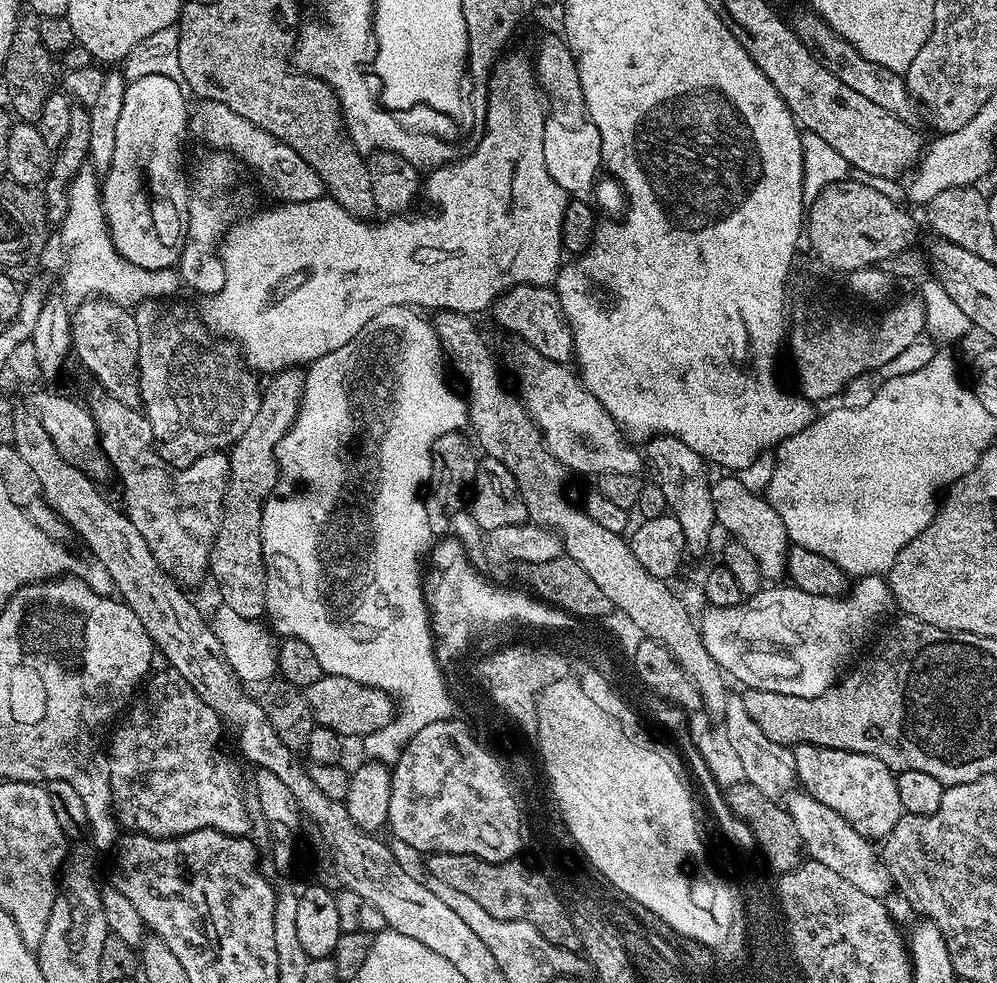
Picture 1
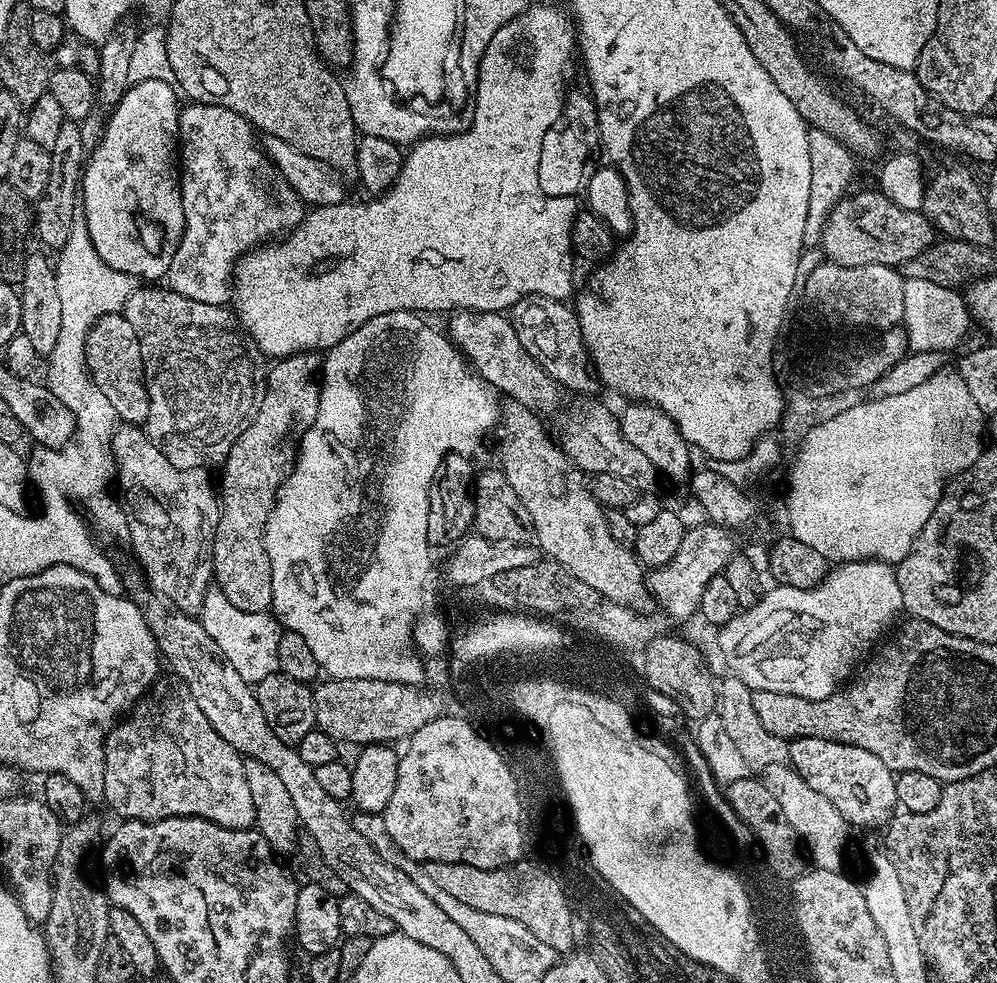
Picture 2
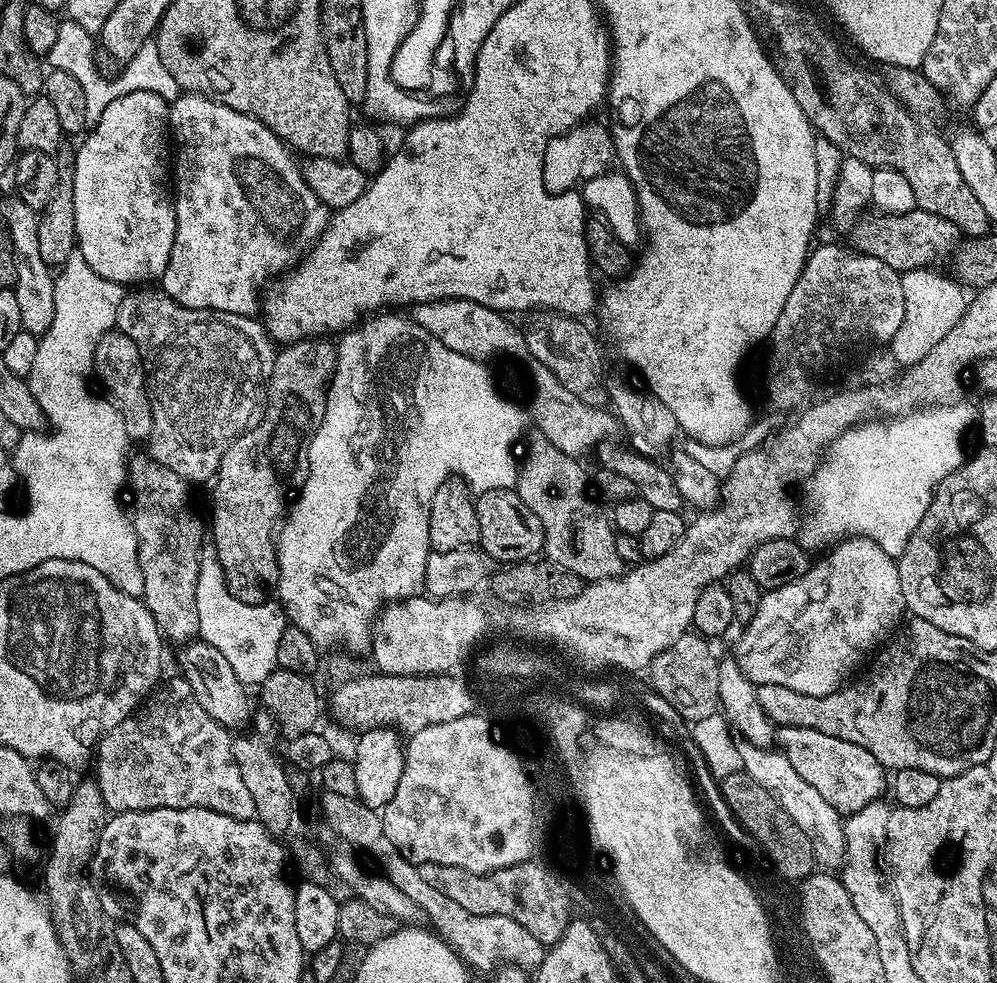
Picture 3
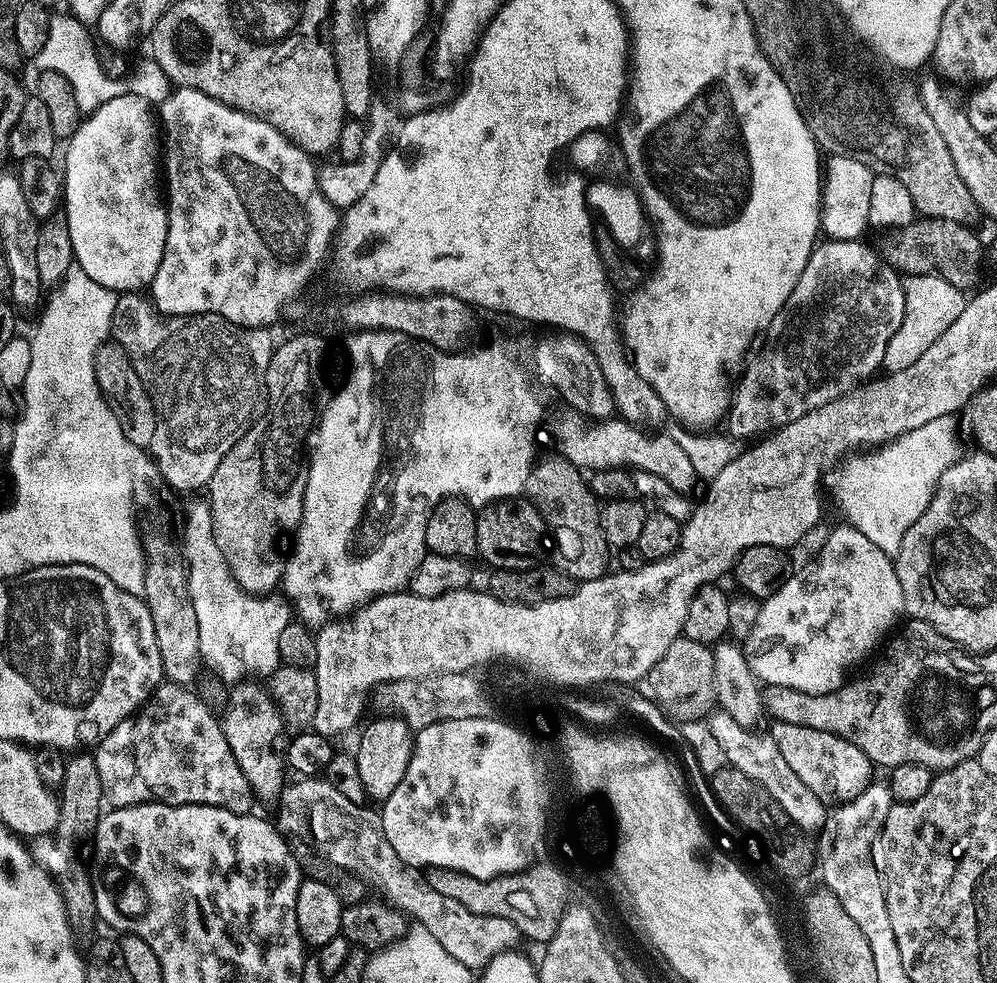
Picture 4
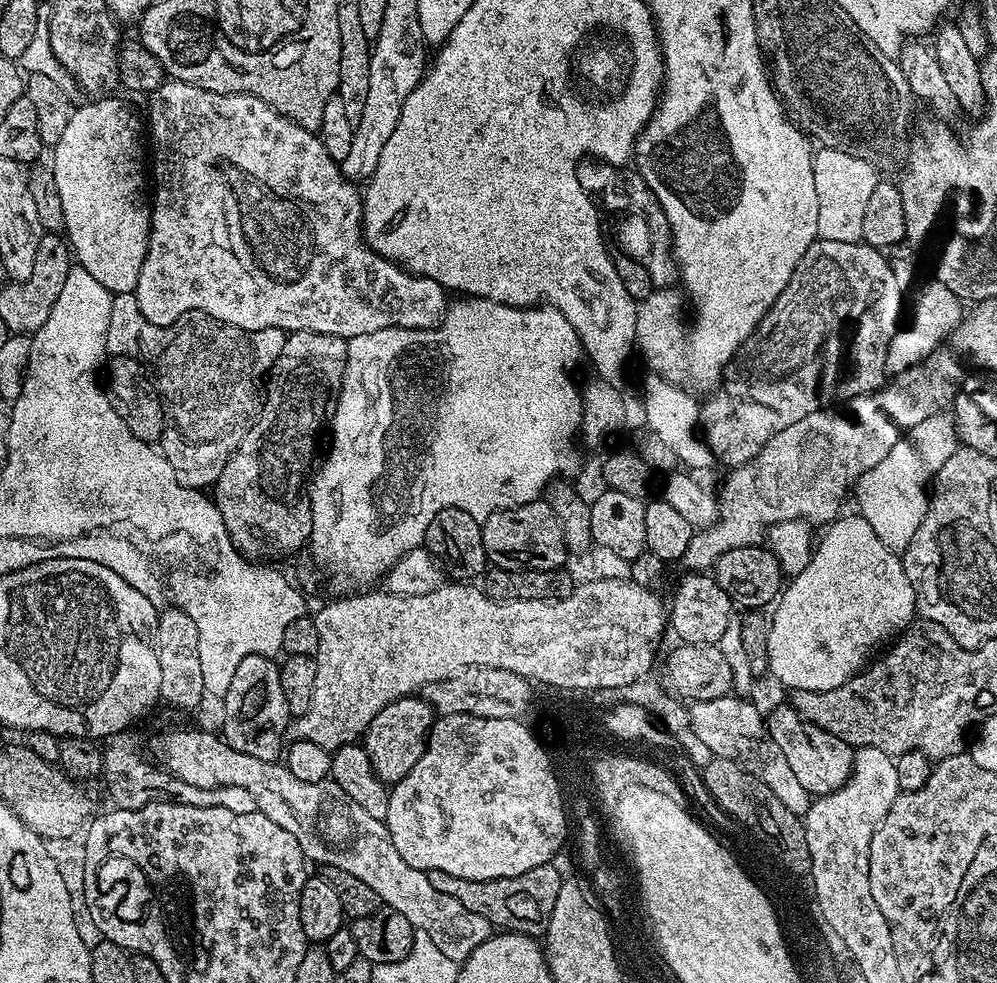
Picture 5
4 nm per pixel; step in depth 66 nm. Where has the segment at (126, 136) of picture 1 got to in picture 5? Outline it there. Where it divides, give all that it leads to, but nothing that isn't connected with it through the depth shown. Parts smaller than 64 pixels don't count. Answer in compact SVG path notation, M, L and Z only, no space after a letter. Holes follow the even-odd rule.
M96 98L93 104L84 104L75 109L72 113L72 117L70 118L70 122L66 122L66 130L62 130L62 138L58 138L58 142L51 149L52 152L52 161L50 161L50 167L52 173L54 174L54 182L58 182L58 198L62 198L62 214L64 215L64 232L66 233L66 239L70 245L71 251L74 253L75 259L78 261L79 267L85 268L87 272L90 274L94 274L94 278L98 278L98 282L102 282L102 286L106 286L106 290L110 293L118 293L118 292L131 292L135 293L136 283L138 282L138 274L142 270L142 262L146 258L146 254L148 253L148 235L150 234L150 230L152 229L152 218L150 215L150 204L146 199L146 192L144 196L143 188L144 188L144 180L146 184L146 148L140 145L140 132L136 129L136 120L132 117L132 112L127 108L126 105L123 104L120 100L104 100L108 98Z

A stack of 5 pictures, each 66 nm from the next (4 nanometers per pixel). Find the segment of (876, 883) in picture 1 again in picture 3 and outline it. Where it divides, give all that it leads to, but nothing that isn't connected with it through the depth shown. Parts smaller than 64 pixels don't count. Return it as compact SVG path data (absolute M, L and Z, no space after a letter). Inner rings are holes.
M747 742L741 743L739 750L743 772L754 778L754 782L758 782L758 786L762 786L762 790L766 790L766 794L770 794L770 798L774 798L774 802L778 802L778 806L782 806L782 810L786 810L786 814L790 814L790 818L794 818L794 822L802 826L804 833L813 838L832 836L835 832L837 835L842 824L841 813L830 806L830 802L826 802L826 798L822 798L822 794L818 794L818 790L814 790L814 786L810 786L810 782L806 782L806 778L802 778L798 770L794 770L794 766L790 766L783 752L772 746Z

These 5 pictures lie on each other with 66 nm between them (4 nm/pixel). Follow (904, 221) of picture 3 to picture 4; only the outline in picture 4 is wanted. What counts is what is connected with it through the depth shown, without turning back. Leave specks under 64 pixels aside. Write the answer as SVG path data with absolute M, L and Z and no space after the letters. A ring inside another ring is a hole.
M916 218L899 229L896 249L890 260L901 273L909 276L940 276L950 286L975 289L980 280L980 240L960 220Z

